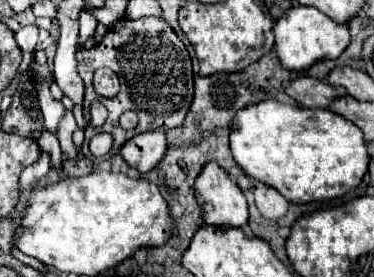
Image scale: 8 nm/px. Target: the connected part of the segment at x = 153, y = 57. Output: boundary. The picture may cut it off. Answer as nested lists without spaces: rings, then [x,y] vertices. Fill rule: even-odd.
[[[147,16],[147,18],[139,18],[139,20],[129,20],[129,18],[117,20],[113,26],[109,26],[107,34],[103,36],[103,40],[99,44],[95,44],[91,50],[81,48],[77,52],[77,70],[85,82],[85,102],[83,102],[85,120],[91,120],[89,106],[95,100],[99,100],[109,110],[109,118],[101,128],[91,126],[91,124],[85,128],[83,154],[95,164],[99,164],[103,160],[103,158],[95,158],[89,152],[89,140],[97,132],[113,134],[113,138],[115,138],[113,150],[109,152],[109,156],[105,156],[105,158],[111,158],[111,156],[119,154],[121,146],[129,138],[133,138],[141,132],[149,132],[149,130],[165,132],[171,128],[179,128],[189,112],[191,102],[193,102],[193,70],[191,70],[189,52],[187,52],[185,44],[179,40],[179,36],[173,32],[173,28],[169,24],[165,24],[165,20],[161,20],[161,18]],[[99,66],[109,66],[119,76],[121,90],[115,98],[109,98],[109,100],[101,98],[93,90],[91,78]],[[127,110],[133,110],[139,116],[139,124],[133,130],[123,130],[119,126],[119,116]]]

